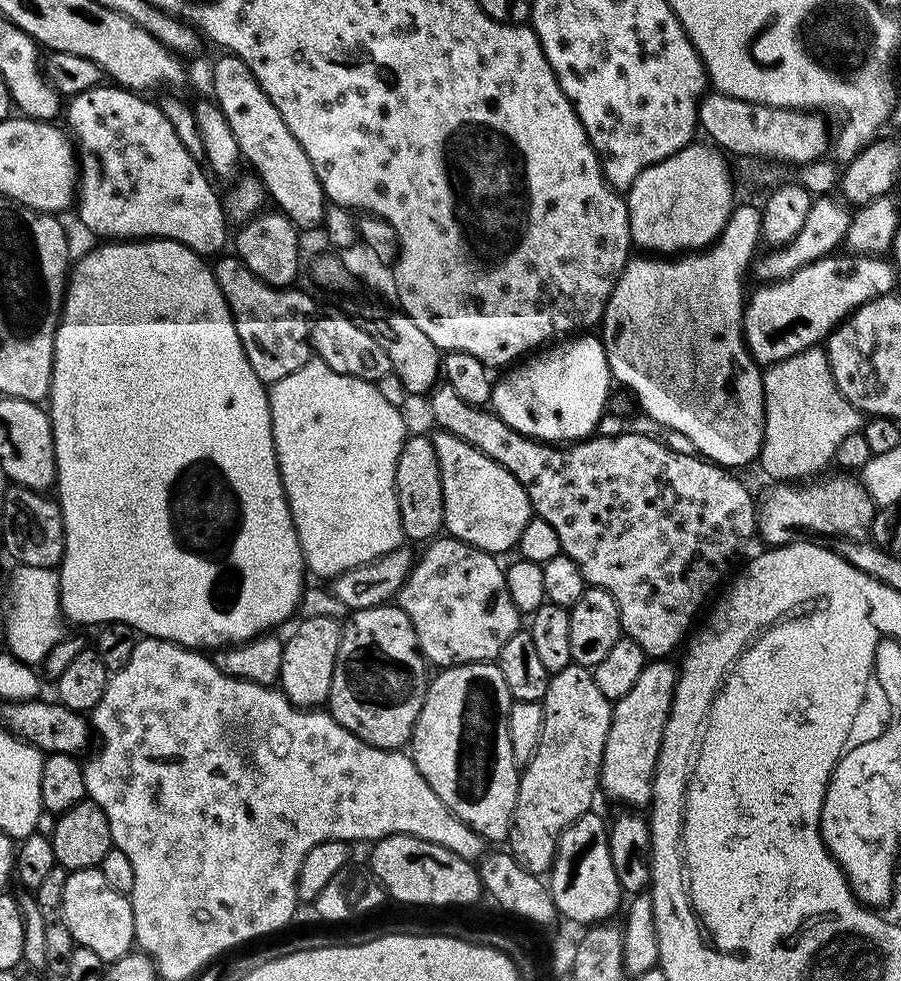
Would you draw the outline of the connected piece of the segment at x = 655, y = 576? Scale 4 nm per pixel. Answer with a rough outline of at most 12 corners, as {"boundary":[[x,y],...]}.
{"boundary":[[432,389],[621,633],[671,657],[757,535],[729,469],[621,431],[564,447]]}

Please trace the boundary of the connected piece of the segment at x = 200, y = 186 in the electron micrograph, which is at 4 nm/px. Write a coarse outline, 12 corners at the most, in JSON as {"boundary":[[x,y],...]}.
{"boundary":[[159,103],[66,104],[81,226],[223,253],[230,221]]}

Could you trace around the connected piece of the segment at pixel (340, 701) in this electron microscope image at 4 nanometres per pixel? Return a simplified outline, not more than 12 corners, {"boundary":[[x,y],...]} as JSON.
{"boundary":[[389,602],[352,612],[327,711],[403,749],[430,683]]}

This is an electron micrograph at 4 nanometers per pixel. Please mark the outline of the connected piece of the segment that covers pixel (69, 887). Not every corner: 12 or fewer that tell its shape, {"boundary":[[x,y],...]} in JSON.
{"boundary":[[99,868],[65,875],[58,912],[105,962],[133,951],[131,899]]}

